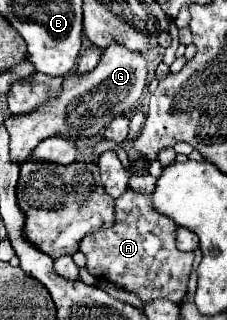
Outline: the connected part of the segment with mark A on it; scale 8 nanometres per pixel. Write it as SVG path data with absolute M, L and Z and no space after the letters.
M128 189L116 199L116 223L110 229L100 229L82 239L80 251L86 255L86 269L98 277L126 289L150 303L154 299L170 299L180 303L186 295L188 277L192 271L192 253L176 247L176 225L172 219L152 209L150 195Z

